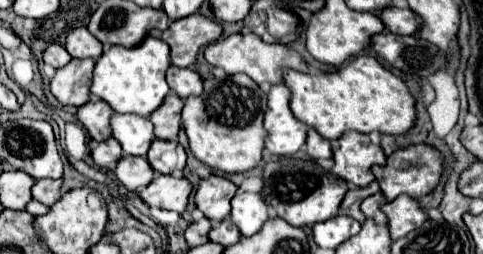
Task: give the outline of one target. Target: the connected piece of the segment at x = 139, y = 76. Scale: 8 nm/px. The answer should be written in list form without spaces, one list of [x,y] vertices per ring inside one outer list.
[[[152,36],[144,38],[144,42],[140,46],[134,48],[124,48],[124,46],[106,46],[104,54],[96,60],[96,68],[94,68],[94,80],[90,86],[90,92],[104,100],[114,112],[132,112],[138,116],[150,116],[164,100],[166,92],[168,92],[168,84],[166,84],[166,68],[170,66],[170,48],[166,42],[156,40]]]

